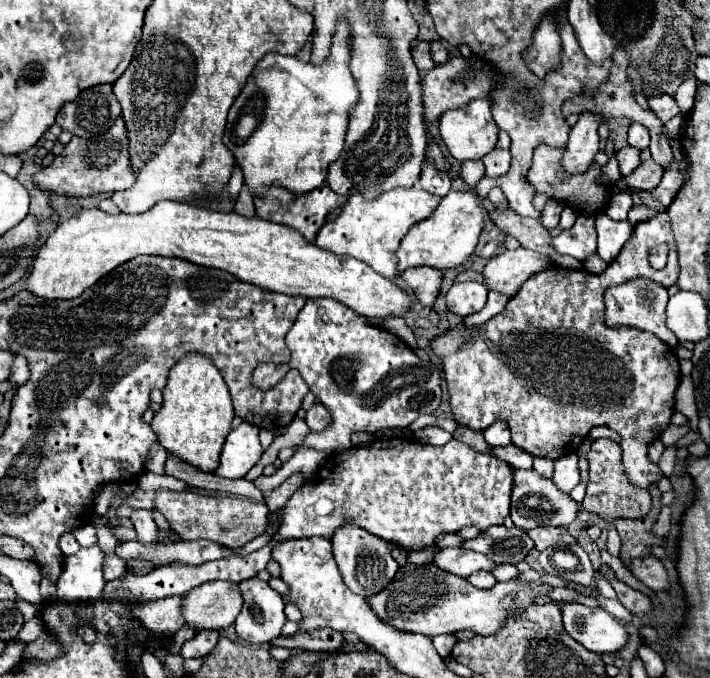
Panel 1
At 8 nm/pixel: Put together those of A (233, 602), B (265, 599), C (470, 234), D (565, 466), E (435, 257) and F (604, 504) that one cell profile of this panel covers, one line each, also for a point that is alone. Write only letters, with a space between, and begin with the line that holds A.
A
B
C E
D
F

